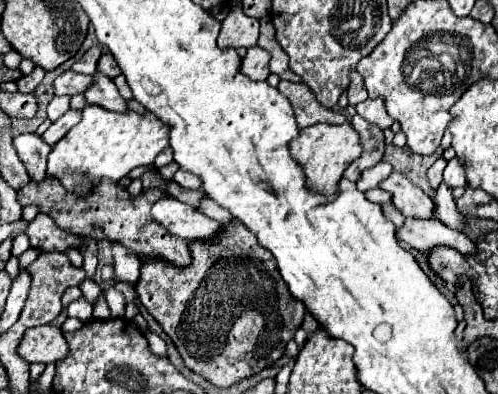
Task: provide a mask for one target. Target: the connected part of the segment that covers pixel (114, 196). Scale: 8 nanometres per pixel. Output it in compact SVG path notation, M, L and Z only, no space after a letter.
M47 178L43 182L31 180L21 192L17 192L21 206L27 206L27 204L39 206L39 210L49 214L55 220L55 224L59 224L61 228L65 228L77 236L93 238L93 240L107 238L109 242L123 244L125 248L129 248L131 254L135 254L141 260L145 260L145 258L165 260L167 264L185 268L185 264L189 264L189 260L191 260L189 242L165 232L165 228L161 228L161 224L157 224L157 220L153 220L153 216L151 216L153 202L161 200L163 196L167 196L163 190L153 188L153 190L141 192L133 200L125 186L115 184L111 180L103 180L91 196L79 198L75 194L69 194L65 188L61 188L61 184L55 178Z

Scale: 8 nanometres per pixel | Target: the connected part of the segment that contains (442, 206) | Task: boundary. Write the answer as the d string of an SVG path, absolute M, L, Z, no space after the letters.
M441 182L439 184L435 200L437 200L439 220L443 224L447 224L449 228L453 228L453 230L461 230L463 228L463 218L461 218L461 214L455 208L455 200L451 196L451 186L447 182Z

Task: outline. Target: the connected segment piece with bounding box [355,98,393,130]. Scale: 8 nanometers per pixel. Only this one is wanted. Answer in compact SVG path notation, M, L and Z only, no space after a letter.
M367 98L365 102L357 104L355 108L357 108L357 114L361 114L367 122L377 124L381 130L391 128L391 124L393 124L393 118L387 114L387 110L385 110L385 102L383 102L381 98L375 98L375 100Z

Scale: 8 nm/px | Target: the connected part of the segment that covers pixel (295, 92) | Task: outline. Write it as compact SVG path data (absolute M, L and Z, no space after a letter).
M281 80L279 82L279 92L289 98L299 128L307 128L307 126L321 124L321 122L343 124L347 120L341 112L335 112L335 110L329 110L329 108L321 106L315 100L315 94L307 88L307 84L295 84L295 82Z

